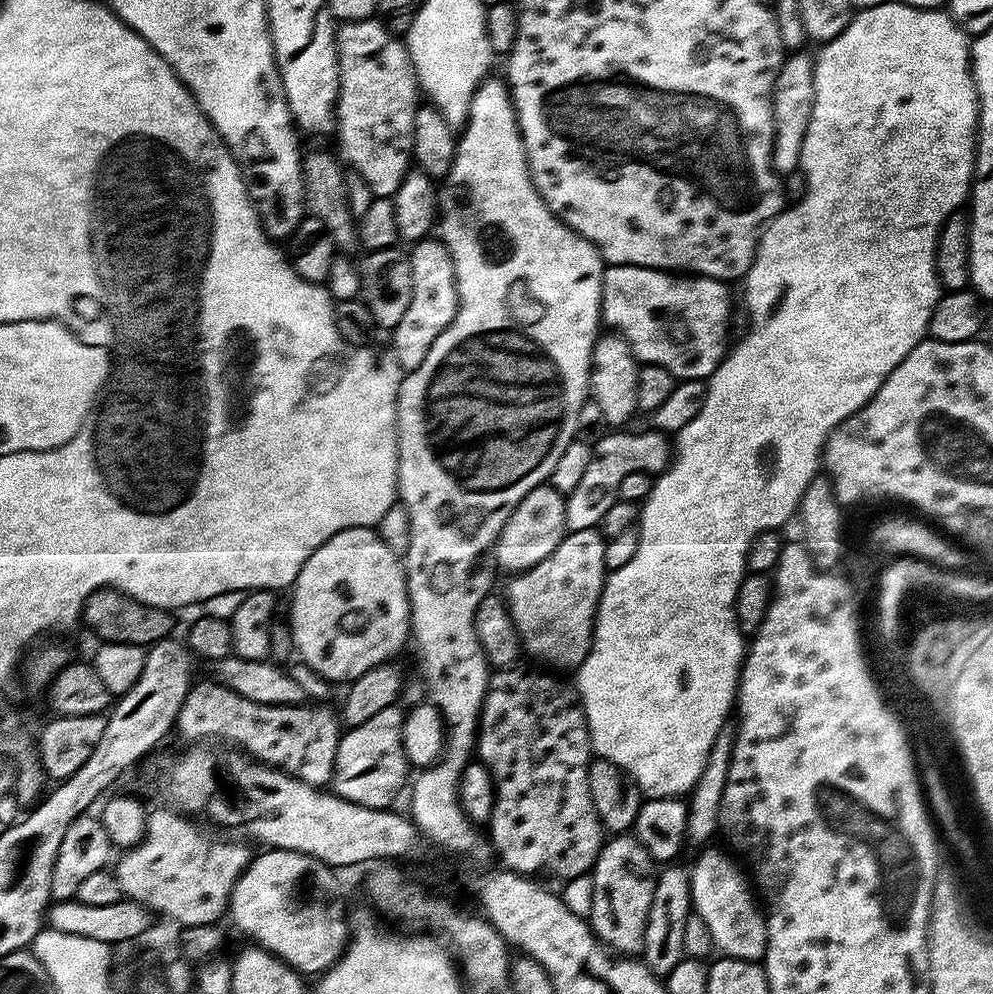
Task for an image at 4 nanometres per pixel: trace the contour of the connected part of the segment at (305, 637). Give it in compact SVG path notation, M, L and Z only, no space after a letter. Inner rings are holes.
M351 528L350 530L342 530L338 534L334 534L334 538L330 538L322 546L318 546L318 550L314 550L314 554L310 554L310 558L306 558L296 583L290 589L290 595L292 595L290 623L292 625L292 643L295 651L303 663L310 665L317 674L323 676L329 682L337 682L336 680L344 680L343 682L354 681L362 674L369 672L371 668L379 664L389 663L403 650L404 643L409 643L408 577L404 574L404 565L401 557L396 556L394 550L390 550L390 546L386 546L386 542L382 542L379 531L370 528Z

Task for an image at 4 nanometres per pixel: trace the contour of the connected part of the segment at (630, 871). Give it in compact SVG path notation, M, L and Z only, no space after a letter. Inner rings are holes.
M613 835L601 848L590 873L590 923L592 933L605 948L629 958L643 953L646 918L650 914L655 885L654 861L635 835Z

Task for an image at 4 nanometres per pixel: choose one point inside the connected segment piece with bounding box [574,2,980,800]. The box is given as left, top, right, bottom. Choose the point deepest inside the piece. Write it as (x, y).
(842, 287)

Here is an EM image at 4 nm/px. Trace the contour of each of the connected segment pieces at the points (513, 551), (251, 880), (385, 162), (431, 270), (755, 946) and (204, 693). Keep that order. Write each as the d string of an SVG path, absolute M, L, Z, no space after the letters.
M545 482L534 490L530 490L530 494L526 494L526 498L518 502L518 506L510 514L506 526L502 526L496 539L494 564L499 571L501 568L502 571L508 572L507 574L528 572L547 556L553 554L566 535L565 499L564 495L552 488L551 483Z
M268 848L261 856L253 855L248 869L240 875L228 900L230 920L240 932L249 936L251 943L274 954L282 962L301 974L319 974L340 961L350 939L350 916L344 913L344 896L340 893L340 880L328 865L301 852L285 848Z
M383 19L349 20L339 25L336 33L336 57L340 67L340 93L336 96L335 135L340 135L339 155L353 172L362 174L373 197L396 195L398 186L413 167L412 139L414 114L418 107L416 71L408 53L407 43L388 27Z
M425 238L411 245L412 269L414 270L414 298L410 298L410 306L402 322L391 329L391 351L400 363L401 369L411 370L422 366L426 354L430 354L430 346L434 346L434 338L450 326L456 317L456 275L448 248L439 239Z
M705 847L701 851L705 852L690 864L692 907L695 915L700 916L702 922L706 922L713 945L719 951L721 948L724 956L733 956L739 960L763 961L768 945L768 922L758 903L757 893L745 869L739 863L736 865L726 853L712 847Z
M207 682L208 684L193 683L189 687L186 694L186 702L182 702L180 713L176 719L175 731L180 732L180 736L184 742L204 742L200 740L225 740L228 744L237 744L240 748L245 748L249 752L253 761L259 762L265 766L271 766L273 769L286 772L289 776L295 776L296 779L306 782L313 786L328 786L332 783L332 771L334 770L334 758L336 757L336 745L338 743L338 731L336 732L336 720L338 724L338 716L331 712L330 709L324 708L328 706L313 706L311 703L305 702L295 704L294 706L266 706L262 702L250 702L250 698L242 698L242 694L234 694L234 690L230 690L226 686L215 682Z

